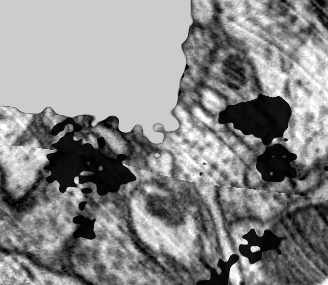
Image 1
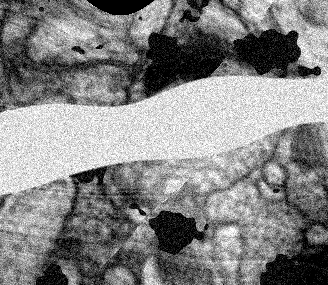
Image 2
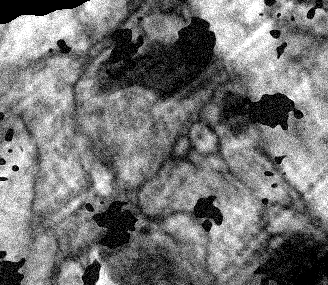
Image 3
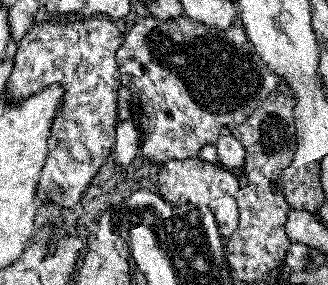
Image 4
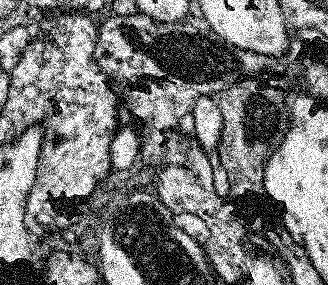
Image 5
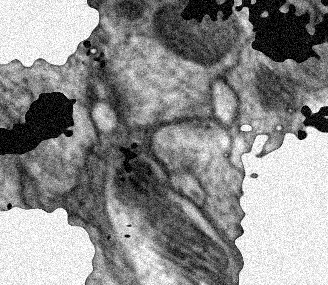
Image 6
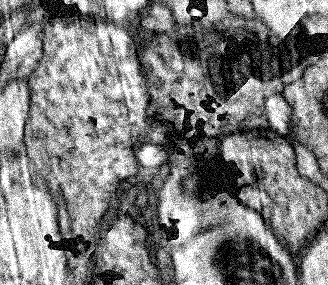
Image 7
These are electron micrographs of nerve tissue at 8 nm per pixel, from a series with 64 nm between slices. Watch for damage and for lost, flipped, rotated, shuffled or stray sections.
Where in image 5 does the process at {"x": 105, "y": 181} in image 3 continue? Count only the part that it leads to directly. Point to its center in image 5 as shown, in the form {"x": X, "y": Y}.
{"x": 127, "y": 145}

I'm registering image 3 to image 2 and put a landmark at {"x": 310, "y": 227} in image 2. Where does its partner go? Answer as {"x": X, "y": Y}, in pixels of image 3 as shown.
{"x": 269, "y": 209}

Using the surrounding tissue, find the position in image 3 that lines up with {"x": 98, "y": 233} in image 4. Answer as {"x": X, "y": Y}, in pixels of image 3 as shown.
{"x": 88, "y": 252}

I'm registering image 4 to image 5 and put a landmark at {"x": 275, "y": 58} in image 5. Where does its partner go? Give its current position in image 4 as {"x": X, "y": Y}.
{"x": 298, "y": 73}

